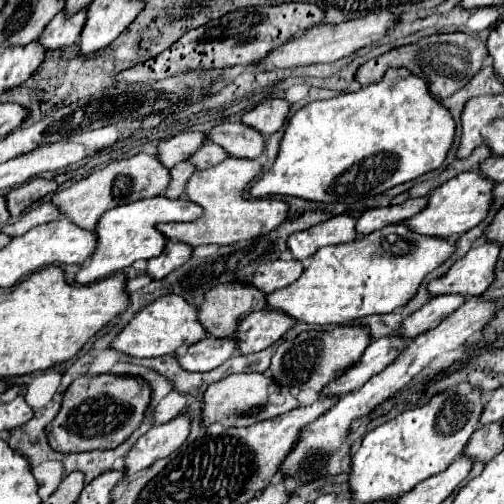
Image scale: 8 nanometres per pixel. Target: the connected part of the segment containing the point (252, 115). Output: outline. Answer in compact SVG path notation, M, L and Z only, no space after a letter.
M266 99L252 111L244 113L242 123L258 129L264 135L272 135L284 127L290 113L290 101L286 99Z

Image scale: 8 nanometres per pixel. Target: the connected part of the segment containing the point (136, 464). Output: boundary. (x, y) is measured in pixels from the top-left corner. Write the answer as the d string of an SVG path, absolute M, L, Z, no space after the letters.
M188 413L176 415L174 419L152 427L146 435L142 435L136 445L128 451L126 459L126 475L132 475L158 459L168 457L172 451L176 451L190 435L192 419Z

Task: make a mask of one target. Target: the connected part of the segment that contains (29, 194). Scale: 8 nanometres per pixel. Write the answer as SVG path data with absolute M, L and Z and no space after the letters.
M30 179L28 183L12 189L6 195L6 203L8 203L8 211L12 215L12 219L20 217L32 203L40 201L42 197L56 193L58 191L58 183L54 179Z

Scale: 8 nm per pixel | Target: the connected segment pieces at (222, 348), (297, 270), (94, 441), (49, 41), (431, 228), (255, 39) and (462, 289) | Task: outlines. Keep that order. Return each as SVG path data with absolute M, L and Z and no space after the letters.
M206 335L204 341L198 341L196 345L188 347L188 351L182 357L178 357L178 361L186 371L210 371L222 365L228 357L232 357L232 353L236 353L236 343L236 337L218 339Z
M296 259L268 261L260 265L260 269L256 271L256 277L252 279L252 285L256 285L264 293L274 293L278 289L292 285L302 273L304 273L304 265Z
M100 373L78 377L64 393L62 409L48 425L48 441L60 453L78 453L94 449L112 449L126 441L144 421L152 389L142 377Z
M84 11L76 13L74 17L68 17L64 13L58 13L44 29L44 33L38 37L38 43L44 51L56 51L62 47L68 47L76 43L76 37L80 37L80 29L84 25Z
M464 171L456 175L454 179L446 181L444 185L436 187L430 193L428 207L420 211L416 217L408 219L408 225L416 233L424 235L436 235L436 237L456 237L460 233L466 233L468 229L476 227L480 221L488 217L494 205L494 187L496 183L484 177L480 171Z
M282 3L282 5L264 5L264 7L244 7L222 15L202 27L190 29L184 33L174 45L162 51L158 57L148 59L144 63L136 63L134 67L120 71L114 75L116 83L136 85L148 81L160 81L166 77L182 75L182 73L200 73L200 71L222 71L230 67L250 65L260 61L270 51L282 47L290 39L302 35L304 31L320 25L326 17L324 9L314 3Z
M480 239L462 259L458 259L446 275L428 283L432 295L442 293L484 293L496 279L496 261L500 255L500 243Z

